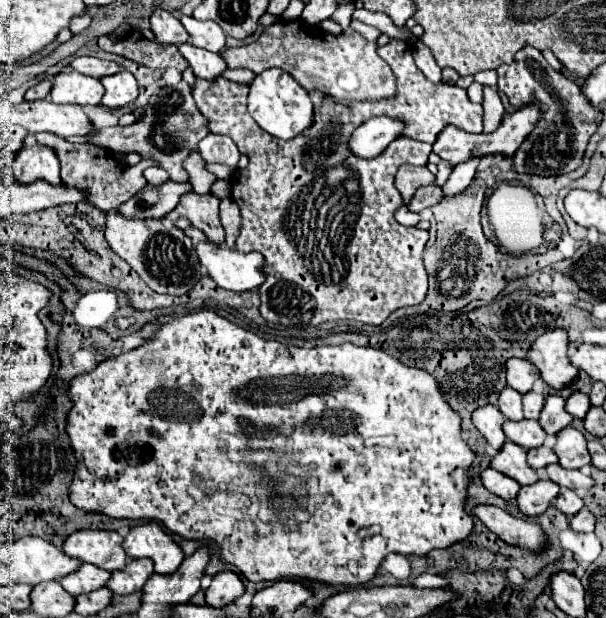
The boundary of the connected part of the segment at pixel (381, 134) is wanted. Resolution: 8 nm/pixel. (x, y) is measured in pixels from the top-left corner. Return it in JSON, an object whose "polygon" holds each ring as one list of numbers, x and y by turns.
{"polygon":[[386,116,370,118,352,132,348,140,348,148,358,158,374,158,382,154,384,148,394,138,400,136,400,130,402,130,402,122,398,120,392,120]]}

